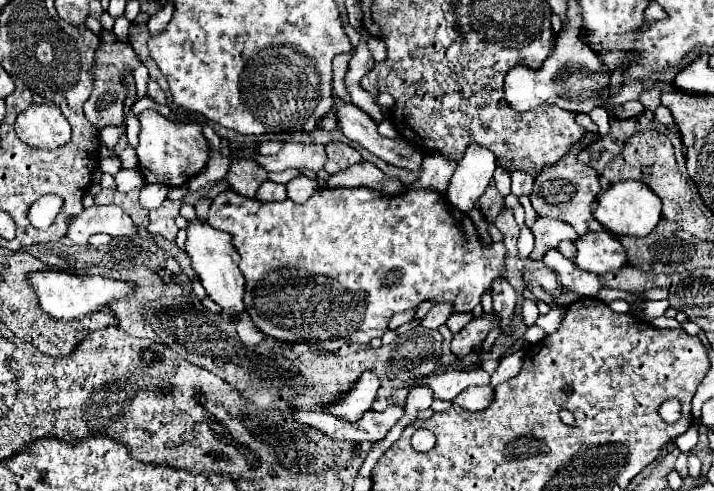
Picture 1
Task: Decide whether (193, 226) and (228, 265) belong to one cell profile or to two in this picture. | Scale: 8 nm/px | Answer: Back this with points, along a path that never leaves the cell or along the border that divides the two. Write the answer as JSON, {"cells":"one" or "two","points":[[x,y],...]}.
{"cells":"one","points":[[215,244]]}

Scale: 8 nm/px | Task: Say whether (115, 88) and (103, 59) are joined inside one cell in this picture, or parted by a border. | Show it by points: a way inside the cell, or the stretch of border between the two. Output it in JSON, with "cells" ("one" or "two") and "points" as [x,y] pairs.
{"cells":"one","points":[[118,73],[118,62]]}

